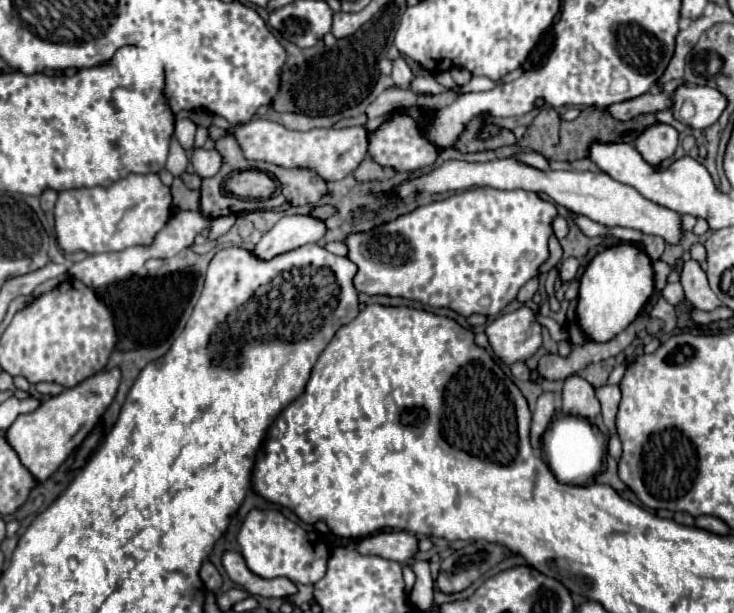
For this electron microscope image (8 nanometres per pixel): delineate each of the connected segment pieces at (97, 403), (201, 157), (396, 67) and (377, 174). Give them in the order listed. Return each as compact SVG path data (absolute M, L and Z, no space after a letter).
M109 369L99 371L81 383L77 383L71 389L65 389L63 393L43 401L39 409L27 415L19 415L19 419L9 427L7 441L17 451L21 463L33 473L33 477L43 483L49 479L59 465L83 443L83 439L93 431L97 421L103 417L105 409L111 405L117 387L121 381L121 369Z
M195 149L191 155L191 163L199 177L213 177L221 167L221 155L215 149Z
M397 57L397 59L393 59L393 71L391 71L391 77L393 77L393 81L395 81L397 87L407 89L409 83L411 83L411 79L413 79L413 73L411 73L409 65L407 65L401 57Z
M363 159L363 163L353 171L353 177L363 183L363 181L383 181L383 179L391 179L395 175L393 169L389 167L381 167L377 165L373 159Z

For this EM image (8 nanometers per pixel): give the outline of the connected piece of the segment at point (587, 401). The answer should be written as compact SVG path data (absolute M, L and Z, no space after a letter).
M571 375L563 383L563 413L593 419L601 413L593 387L579 375Z

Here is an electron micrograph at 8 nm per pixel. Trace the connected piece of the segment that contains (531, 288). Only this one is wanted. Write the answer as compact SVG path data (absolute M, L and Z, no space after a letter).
M533 277L529 283L525 283L521 289L519 289L519 295L517 295L517 301L519 303L527 303L533 295L535 295L535 291L537 291L537 277Z

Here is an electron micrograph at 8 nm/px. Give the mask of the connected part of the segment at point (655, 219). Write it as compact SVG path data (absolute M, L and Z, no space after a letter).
M495 159L487 163L465 163L465 161L447 161L439 169L429 175L423 175L413 181L401 183L393 193L397 199L407 199L417 193L443 193L455 189L469 189L473 185L485 185L495 189L525 189L535 193L547 193L557 205L567 207L577 215L585 215L607 227L631 227L643 233L659 235L667 243L677 245L681 239L681 217L679 213L651 203L639 191L629 185L623 185L611 179L605 173L589 173L589 171L539 171L535 167L523 165L517 159Z

